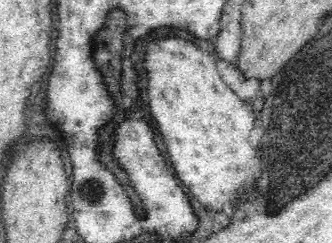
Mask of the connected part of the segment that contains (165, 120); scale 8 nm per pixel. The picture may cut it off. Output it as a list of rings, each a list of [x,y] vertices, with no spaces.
[[[164,38],[158,42],[152,42],[146,48],[146,68],[148,72],[148,94],[150,94],[150,106],[152,116],[165,141],[181,184],[184,184],[190,194],[212,212],[224,212],[224,206],[228,204],[232,210],[236,210],[242,196],[230,196],[230,192],[246,192],[252,188],[252,196],[256,194],[258,180],[262,176],[262,150],[250,142],[250,132],[256,124],[254,110],[250,101],[238,97],[220,77],[216,68],[216,60],[202,52],[194,43],[186,39]]]

